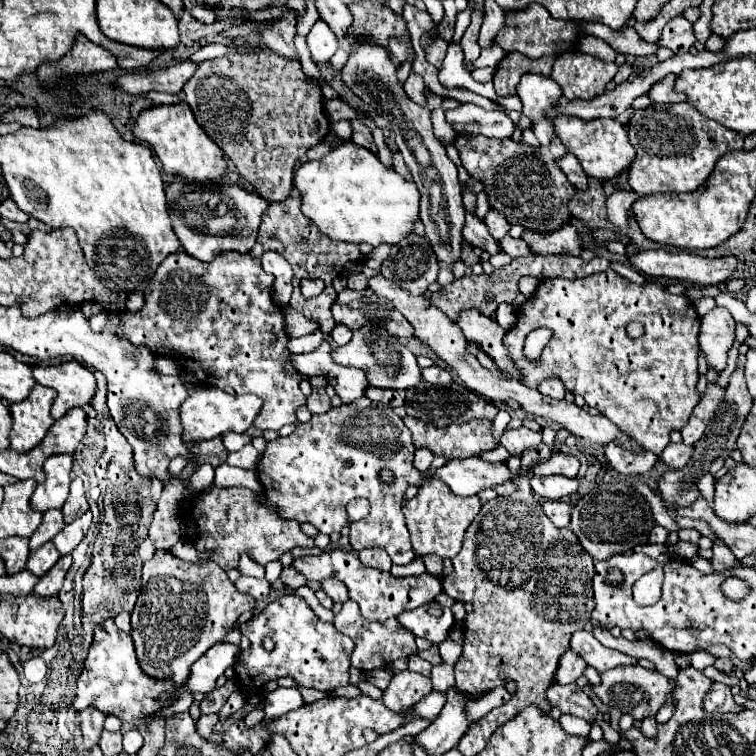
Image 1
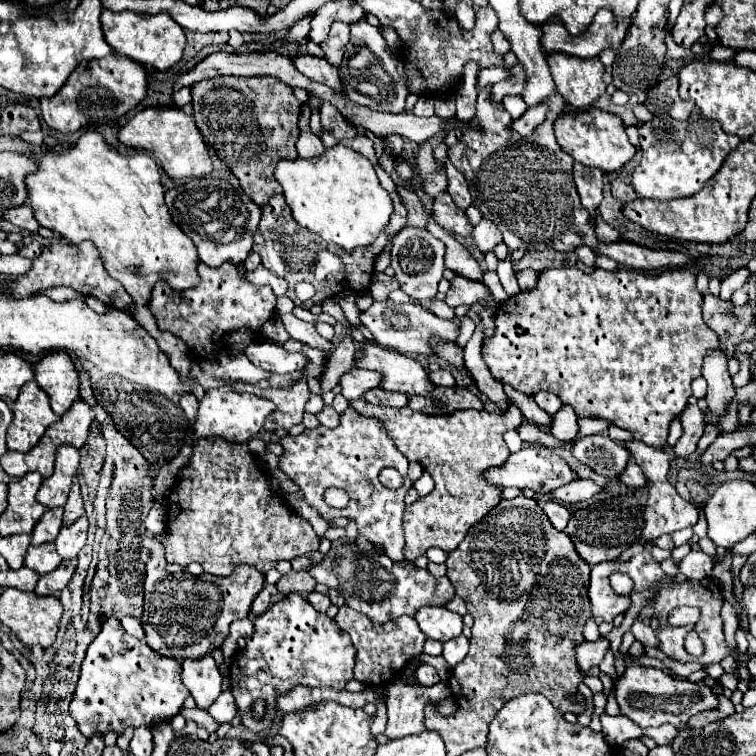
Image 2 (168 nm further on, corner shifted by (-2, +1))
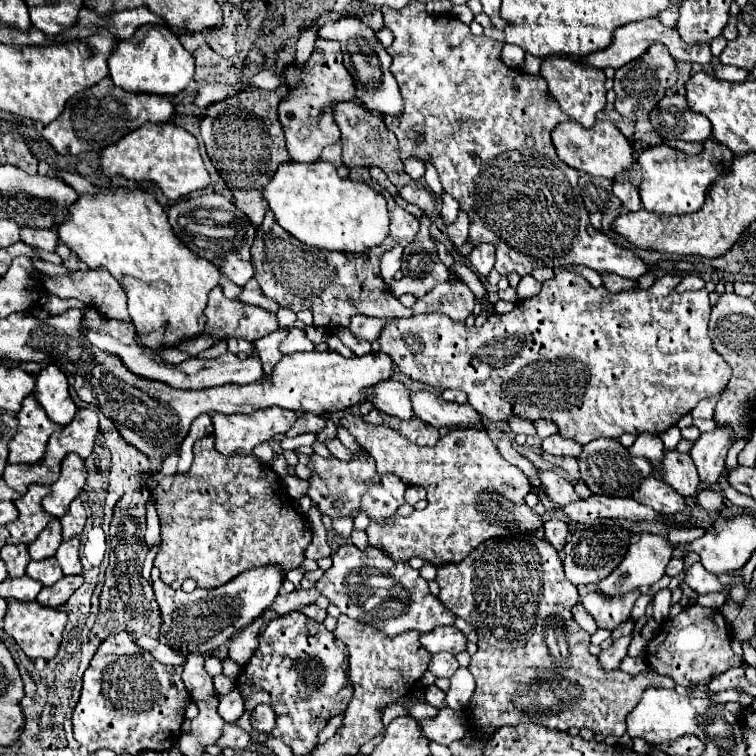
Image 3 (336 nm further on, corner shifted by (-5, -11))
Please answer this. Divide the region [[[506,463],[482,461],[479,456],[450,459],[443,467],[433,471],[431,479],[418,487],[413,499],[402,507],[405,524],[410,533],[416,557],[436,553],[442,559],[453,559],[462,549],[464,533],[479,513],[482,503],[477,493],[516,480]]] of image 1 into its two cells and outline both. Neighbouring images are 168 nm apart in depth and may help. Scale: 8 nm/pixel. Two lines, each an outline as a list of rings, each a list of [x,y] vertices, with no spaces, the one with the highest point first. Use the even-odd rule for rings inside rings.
[[[479,456],[467,457],[465,459],[450,459],[443,467],[433,471],[431,479],[439,479],[448,485],[451,492],[457,496],[477,496],[477,493],[493,488],[495,485],[507,484],[516,480],[517,475],[511,474],[506,463],[482,461]]]
[[[429,479],[418,487],[413,499],[404,501],[402,507],[405,524],[410,533],[416,557],[436,553],[442,559],[453,559],[462,549],[464,533],[477,516],[482,503],[478,496],[457,496],[439,479]]]

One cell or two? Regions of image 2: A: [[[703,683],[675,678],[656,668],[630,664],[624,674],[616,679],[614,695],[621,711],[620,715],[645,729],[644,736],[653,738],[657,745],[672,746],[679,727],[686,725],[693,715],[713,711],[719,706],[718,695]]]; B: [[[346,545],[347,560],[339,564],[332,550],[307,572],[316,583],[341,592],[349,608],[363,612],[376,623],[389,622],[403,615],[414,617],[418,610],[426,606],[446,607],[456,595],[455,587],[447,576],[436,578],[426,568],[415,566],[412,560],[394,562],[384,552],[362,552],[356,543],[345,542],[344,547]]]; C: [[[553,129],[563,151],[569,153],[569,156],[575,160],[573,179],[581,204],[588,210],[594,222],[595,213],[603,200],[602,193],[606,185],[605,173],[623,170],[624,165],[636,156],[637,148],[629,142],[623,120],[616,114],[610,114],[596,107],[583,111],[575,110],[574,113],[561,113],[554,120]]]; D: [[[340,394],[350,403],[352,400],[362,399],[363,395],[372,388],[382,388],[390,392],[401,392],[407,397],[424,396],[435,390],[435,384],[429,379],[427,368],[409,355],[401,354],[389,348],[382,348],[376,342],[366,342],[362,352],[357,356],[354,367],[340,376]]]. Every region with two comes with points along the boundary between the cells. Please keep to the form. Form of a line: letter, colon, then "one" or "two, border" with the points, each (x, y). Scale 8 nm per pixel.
A: two, border (678, 728), (672, 723), (664, 723), (660, 726), (649, 726), (645, 729)
B: one
C: two, border (575, 162), (578, 161), (585, 166), (598, 167), (604, 173)
D: two, border (354, 367), (358, 366), (378, 371), (382, 375), (380, 386)

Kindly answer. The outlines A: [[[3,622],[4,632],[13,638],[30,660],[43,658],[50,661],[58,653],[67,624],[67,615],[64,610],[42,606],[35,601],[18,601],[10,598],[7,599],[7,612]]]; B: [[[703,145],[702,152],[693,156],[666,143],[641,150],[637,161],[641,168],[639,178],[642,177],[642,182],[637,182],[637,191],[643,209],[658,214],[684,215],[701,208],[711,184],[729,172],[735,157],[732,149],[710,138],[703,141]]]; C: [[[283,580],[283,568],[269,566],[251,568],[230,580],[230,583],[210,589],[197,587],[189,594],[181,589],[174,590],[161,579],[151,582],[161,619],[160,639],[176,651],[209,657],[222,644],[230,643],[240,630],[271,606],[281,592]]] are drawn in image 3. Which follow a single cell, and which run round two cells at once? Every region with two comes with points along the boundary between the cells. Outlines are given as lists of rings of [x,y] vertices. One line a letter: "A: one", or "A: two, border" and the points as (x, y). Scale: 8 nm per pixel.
A: one
B: one
C: one

